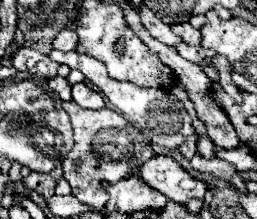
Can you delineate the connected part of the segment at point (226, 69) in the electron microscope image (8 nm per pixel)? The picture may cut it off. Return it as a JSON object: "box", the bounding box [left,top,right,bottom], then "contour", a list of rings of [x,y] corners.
{"box":[204,54,238,94],"contour":[[[216,54],[216,58],[204,60],[204,62],[206,62],[206,64],[212,64],[212,66],[216,68],[216,72],[218,72],[218,84],[224,88],[224,92],[228,92],[228,94],[238,94],[238,86],[232,82],[232,72],[234,72],[234,68],[232,68],[232,64],[230,64],[224,56]]]}

